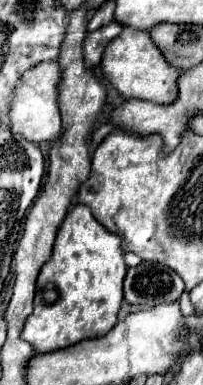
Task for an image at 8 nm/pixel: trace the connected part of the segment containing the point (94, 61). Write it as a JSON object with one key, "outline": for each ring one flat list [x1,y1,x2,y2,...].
{"outline":[[111,21,107,25,103,25,103,29,97,29,93,33,89,33,83,41,83,53,85,53,85,67,93,69,95,65,99,65,99,59,105,51,105,45,115,39,119,33,123,31,123,25,117,21]]}

